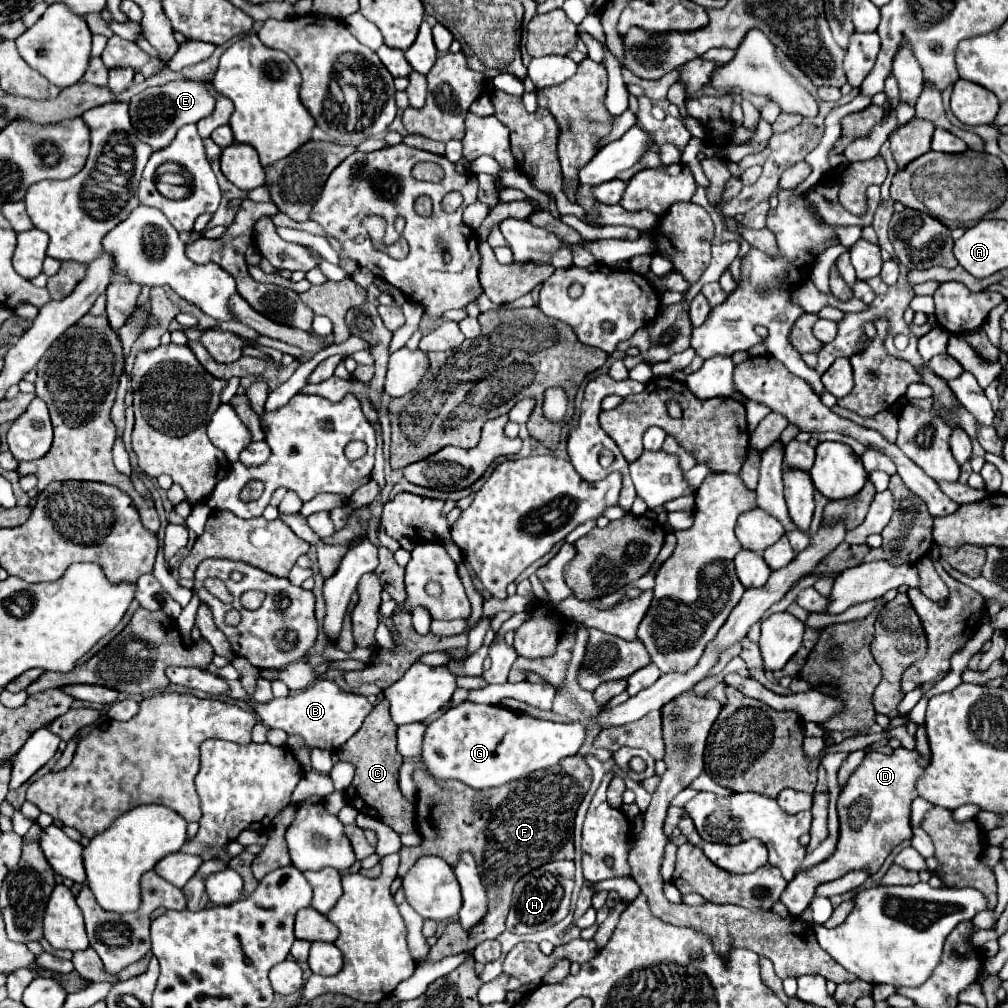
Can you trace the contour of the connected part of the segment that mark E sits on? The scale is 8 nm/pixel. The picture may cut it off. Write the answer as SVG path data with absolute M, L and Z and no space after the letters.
M170 81L166 85L148 87L130 99L130 119L140 141L148 143L154 151L166 147L182 125L198 123L214 111L216 99L208 91L206 81Z

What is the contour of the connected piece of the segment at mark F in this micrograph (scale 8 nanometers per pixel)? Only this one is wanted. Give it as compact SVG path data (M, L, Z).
M574 755L562 759L548 771L536 771L532 777L518 779L488 791L476 791L456 781L436 785L432 779L428 779L428 775L424 775L422 769L416 769L412 779L418 789L416 829L422 837L422 843L416 847L402 847L398 851L398 877L404 877L414 861L422 855L440 855L450 865L454 865L458 863L460 855L468 851L478 863L490 899L490 909L484 923L478 923L472 927L472 931L464 931L460 923L450 923L446 927L446 933L430 947L426 959L422 959L434 963L448 955L474 951L476 945L496 939L500 933L504 933L512 889L516 881L528 871L554 859L574 859L574 815L592 783L592 771L582 757Z

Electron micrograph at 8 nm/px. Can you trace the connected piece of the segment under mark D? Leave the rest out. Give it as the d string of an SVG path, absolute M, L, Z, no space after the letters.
M898 747L892 755L884 755L878 751L868 751L860 767L850 775L846 787L838 797L838 817L840 817L840 841L836 853L824 863L812 867L810 871L798 873L784 889L780 901L788 907L792 915L802 913L814 889L820 883L832 881L842 873L852 869L870 869L876 873L888 853L902 841L912 837L910 829L910 805L918 797L916 781L924 769L918 765L918 753Z

